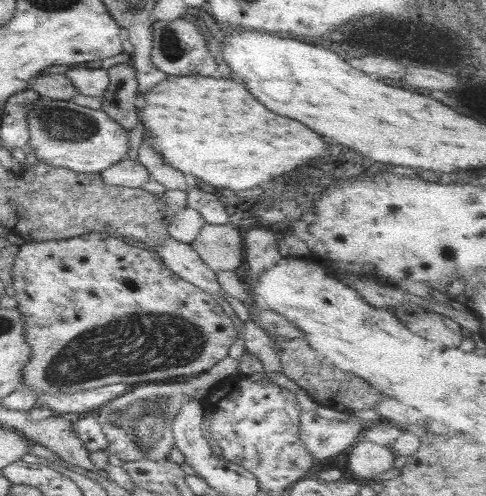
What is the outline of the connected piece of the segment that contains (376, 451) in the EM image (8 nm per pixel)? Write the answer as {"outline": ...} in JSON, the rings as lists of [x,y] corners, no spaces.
{"outline":[[[362,439],[355,442],[355,445],[352,446],[347,453],[348,469],[360,478],[371,480],[374,480],[378,474],[388,472],[392,469],[396,456],[390,446],[387,447]]]}

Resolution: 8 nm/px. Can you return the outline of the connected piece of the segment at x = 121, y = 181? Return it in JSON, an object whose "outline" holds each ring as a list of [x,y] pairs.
{"outline":[[[124,158],[99,174],[106,184],[130,188],[140,187],[151,179],[146,167],[143,167],[137,160],[133,161],[129,158]]]}

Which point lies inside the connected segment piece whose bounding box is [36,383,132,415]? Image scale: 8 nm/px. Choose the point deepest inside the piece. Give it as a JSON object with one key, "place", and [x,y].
{"place":[90,400]}

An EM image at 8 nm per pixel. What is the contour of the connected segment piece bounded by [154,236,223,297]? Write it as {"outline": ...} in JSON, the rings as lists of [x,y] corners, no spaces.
{"outline":[[[169,236],[160,246],[154,248],[154,252],[161,256],[163,263],[174,274],[186,282],[190,282],[208,295],[223,296],[215,272],[206,266],[189,244]]]}

